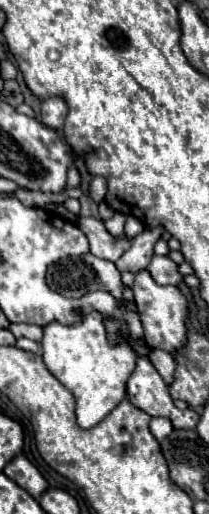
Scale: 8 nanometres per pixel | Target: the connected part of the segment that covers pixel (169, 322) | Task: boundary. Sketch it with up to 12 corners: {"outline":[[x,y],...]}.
{"outline":[[135,274],[135,304],[151,348],[169,354],[189,340],[189,300]]}

